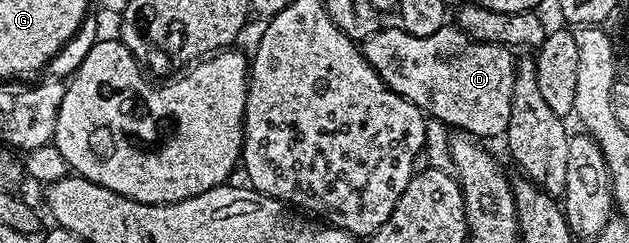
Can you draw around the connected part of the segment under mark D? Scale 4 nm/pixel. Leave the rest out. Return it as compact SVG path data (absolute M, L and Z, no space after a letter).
M399 25L381 26L379 31L362 41L364 59L378 73L382 82L394 93L406 97L425 116L438 119L449 128L467 131L473 137L503 136L510 125L510 101L514 93L516 59L502 43L477 43L455 25L439 27L426 37L412 35Z

